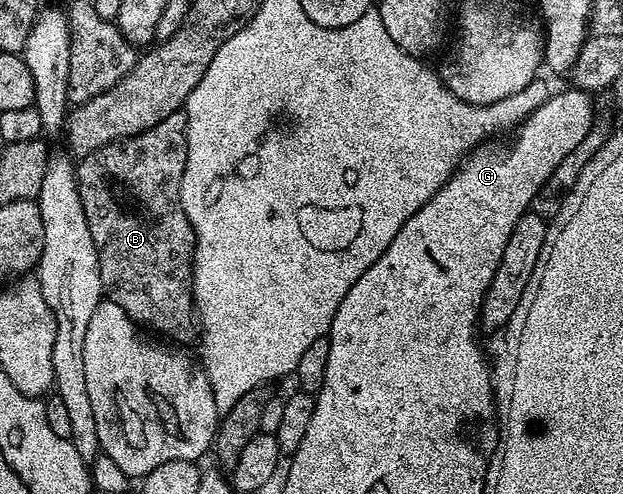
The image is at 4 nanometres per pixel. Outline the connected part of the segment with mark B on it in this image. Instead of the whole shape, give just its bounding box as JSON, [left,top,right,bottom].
[76,114,196,339]

